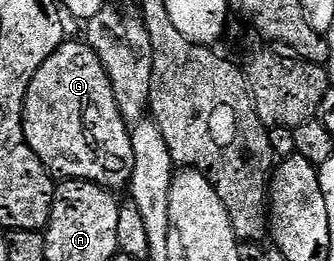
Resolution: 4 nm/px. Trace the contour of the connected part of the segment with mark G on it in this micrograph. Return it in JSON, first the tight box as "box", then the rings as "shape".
{"box":[23,41,133,192],"shape":[[[64,41],[37,68],[33,80],[27,85],[27,95],[23,101],[23,135],[32,152],[52,175],[60,174],[63,180],[95,182],[106,186],[112,192],[126,187],[133,172],[133,144],[129,123],[121,116],[117,100],[113,96],[113,84],[101,64],[101,60],[91,51],[86,41]]]}

